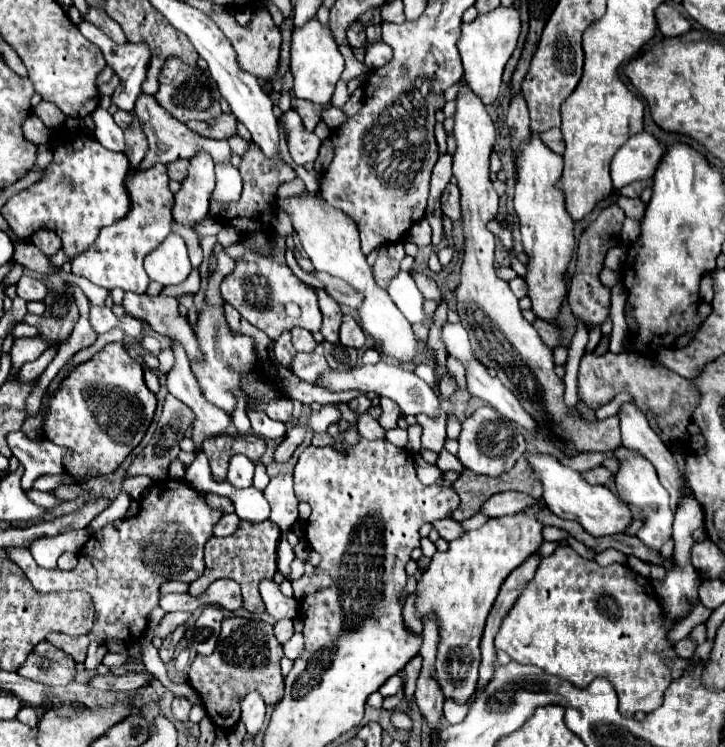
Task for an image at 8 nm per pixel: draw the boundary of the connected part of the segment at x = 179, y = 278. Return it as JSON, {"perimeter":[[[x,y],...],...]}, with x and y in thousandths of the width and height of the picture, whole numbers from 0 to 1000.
{"perimeter":[[[233,313],[211,337],[200,343],[200,364],[222,383],[250,380],[263,364],[255,321],[247,313]]]}

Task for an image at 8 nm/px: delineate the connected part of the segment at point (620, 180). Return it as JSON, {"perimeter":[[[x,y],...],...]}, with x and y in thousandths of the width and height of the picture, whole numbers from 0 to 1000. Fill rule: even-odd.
{"perimeter":[[[892,177],[870,182],[848,206],[843,217],[846,249],[857,254],[859,249],[881,241],[898,241],[914,214],[917,201]]]}

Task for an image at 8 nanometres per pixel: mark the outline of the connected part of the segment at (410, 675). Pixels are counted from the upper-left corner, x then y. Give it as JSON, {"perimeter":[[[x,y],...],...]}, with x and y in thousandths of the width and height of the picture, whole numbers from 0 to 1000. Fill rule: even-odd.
{"perimeter":[[[575,876],[570,884],[564,884],[561,892],[556,894],[556,900],[559,900],[559,934],[567,937],[574,922],[578,900],[581,900],[581,878]]]}

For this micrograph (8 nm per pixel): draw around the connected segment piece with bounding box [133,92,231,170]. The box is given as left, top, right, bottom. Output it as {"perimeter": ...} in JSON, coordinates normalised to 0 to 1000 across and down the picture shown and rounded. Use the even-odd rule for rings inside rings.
{"perimeter":[[[194,123],[194,129],[186,137],[186,147],[183,150],[186,150],[186,155],[194,163],[194,171],[197,171],[200,182],[203,182],[203,193],[206,193],[200,212],[192,217],[192,222],[186,222],[189,228],[203,228],[203,225],[208,225],[214,220],[233,220],[233,217],[241,217],[247,212],[261,212],[261,209],[266,209],[274,201],[291,203],[291,209],[294,209],[297,217],[316,217],[319,198],[316,198],[313,187],[288,187],[288,185],[272,182],[252,163],[239,161],[233,155],[233,150],[228,150],[222,142],[217,142],[217,137],[214,137],[211,129]]]}

